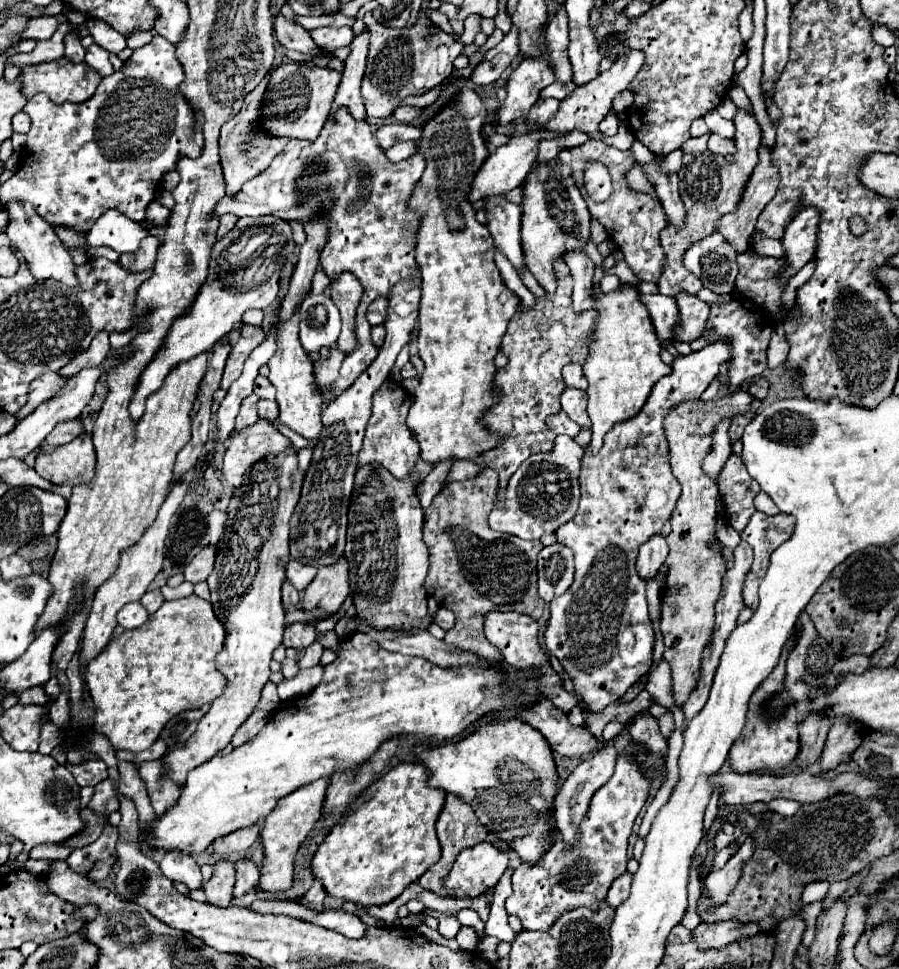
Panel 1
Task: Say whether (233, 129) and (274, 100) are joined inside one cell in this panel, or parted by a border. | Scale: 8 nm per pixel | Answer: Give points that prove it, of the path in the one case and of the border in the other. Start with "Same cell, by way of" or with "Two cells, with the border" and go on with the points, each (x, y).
Two cells, with the border (270, 74), (267, 81), (266, 95), (261, 103), (260, 124), (267, 135), (286, 137), (290, 140)

